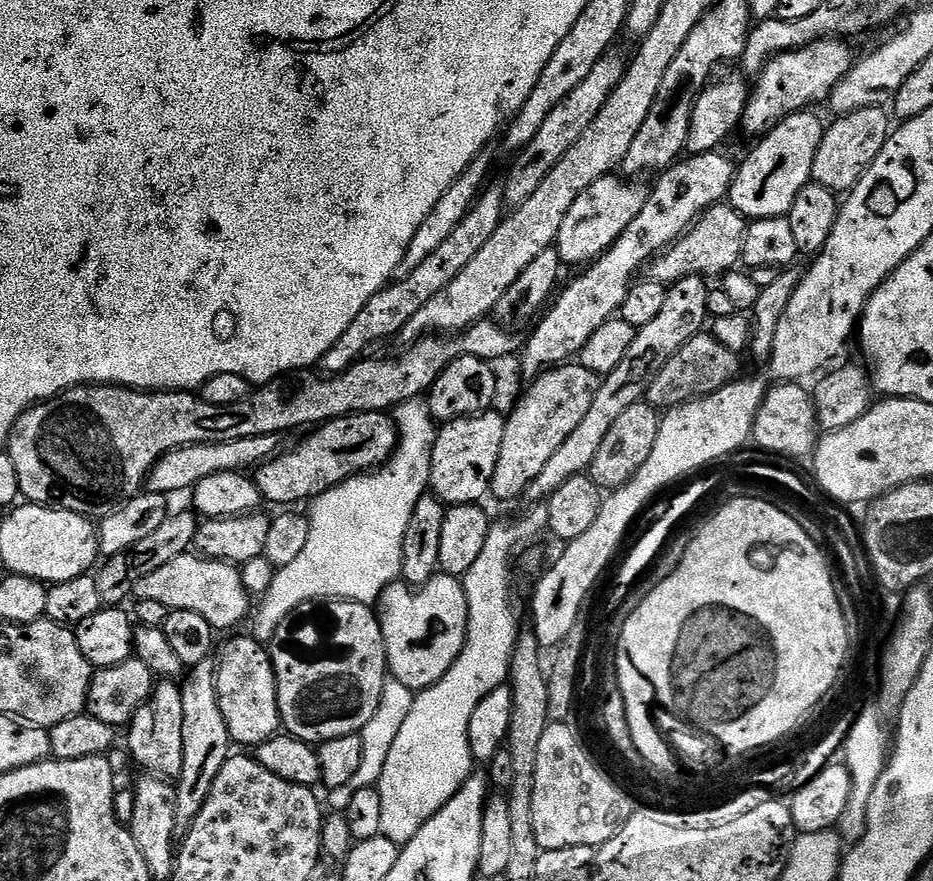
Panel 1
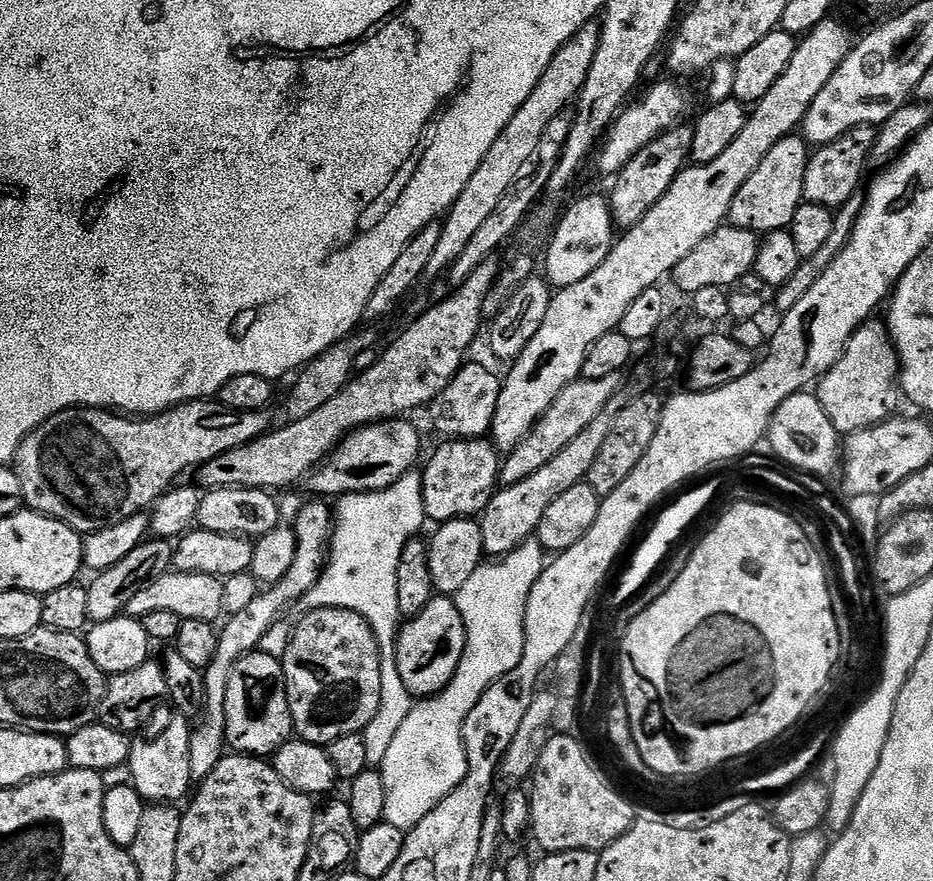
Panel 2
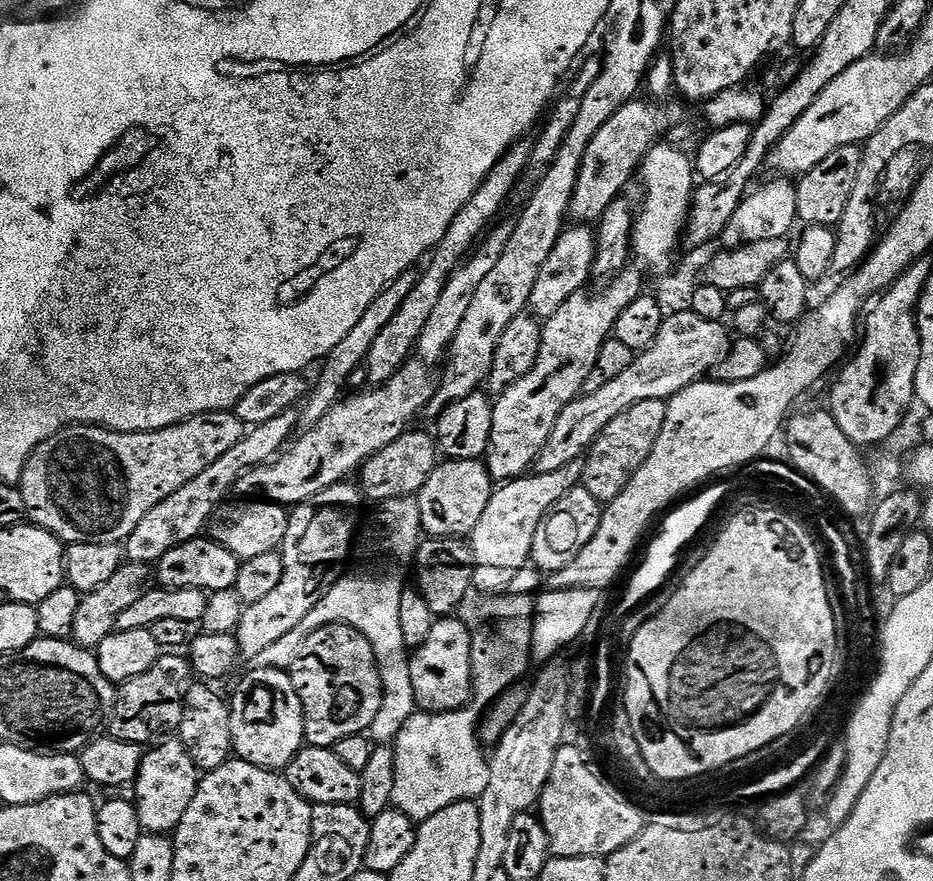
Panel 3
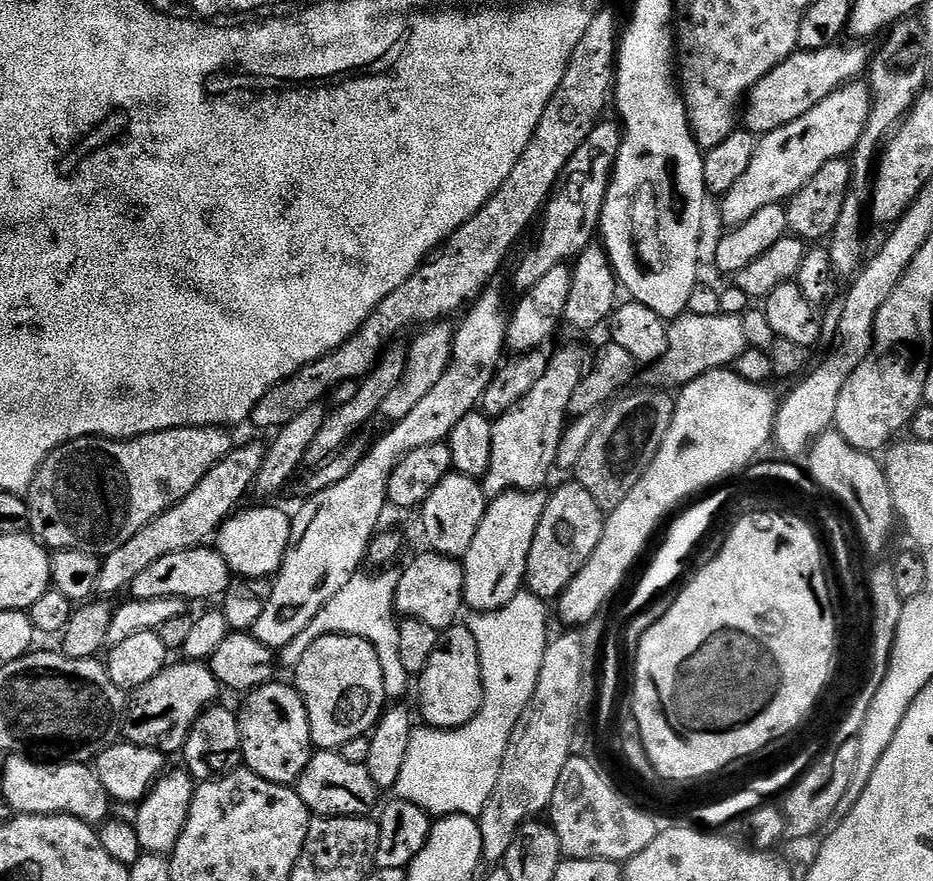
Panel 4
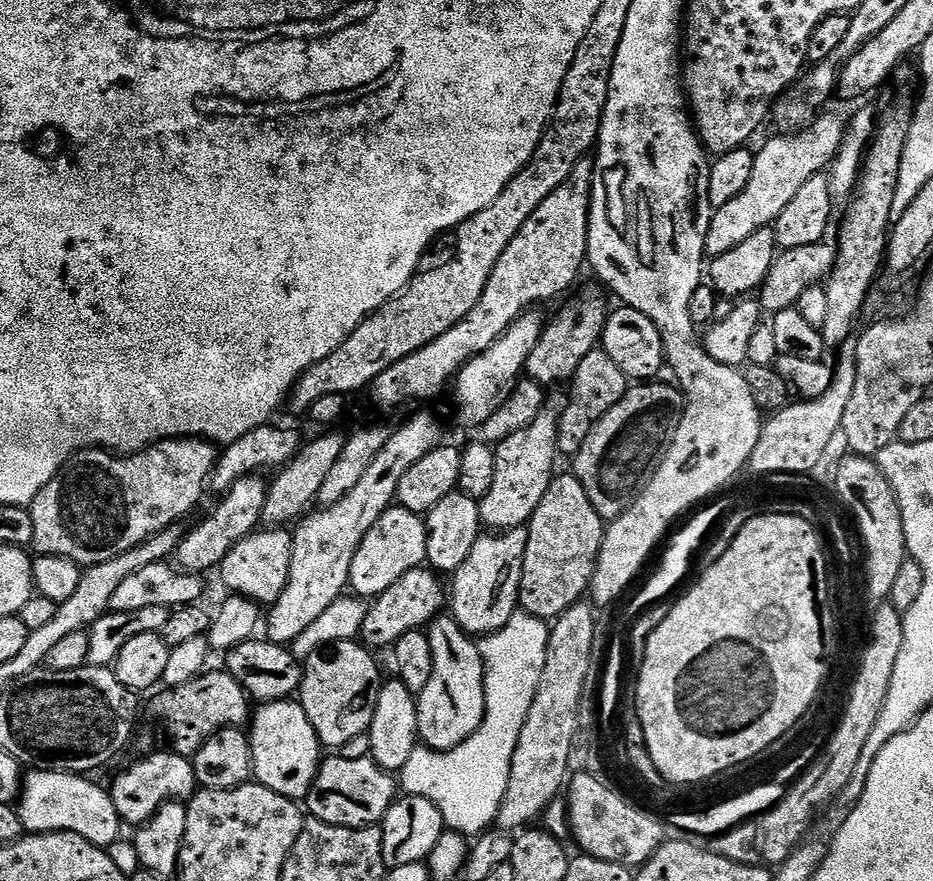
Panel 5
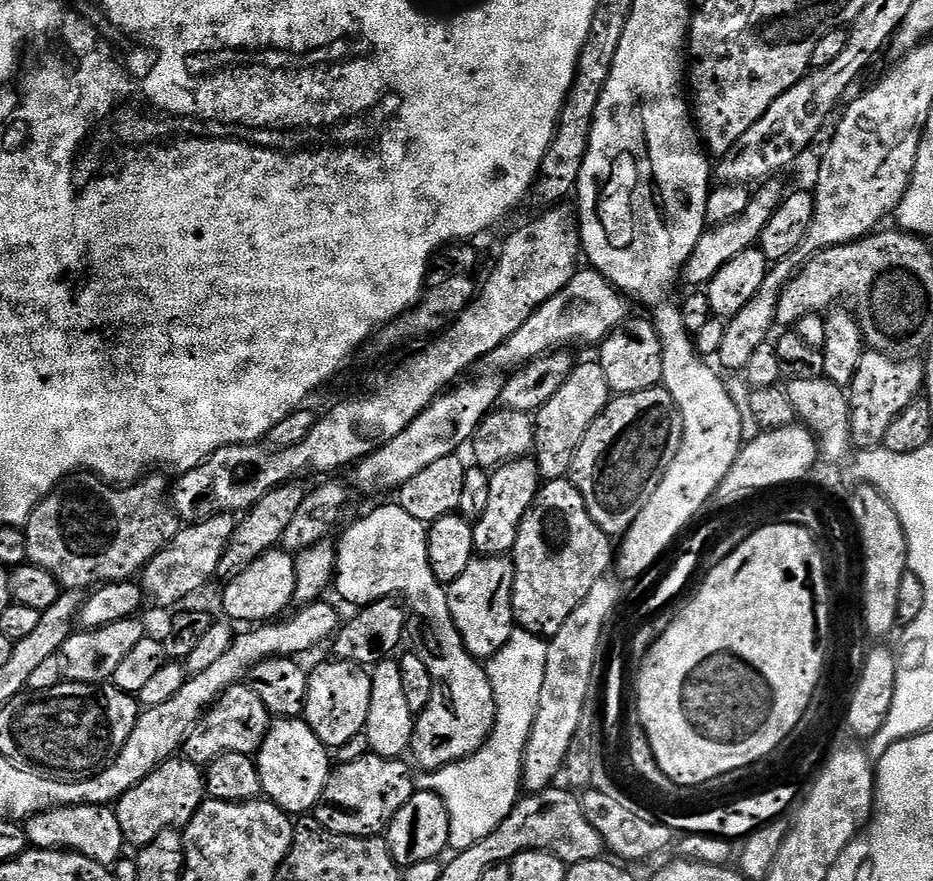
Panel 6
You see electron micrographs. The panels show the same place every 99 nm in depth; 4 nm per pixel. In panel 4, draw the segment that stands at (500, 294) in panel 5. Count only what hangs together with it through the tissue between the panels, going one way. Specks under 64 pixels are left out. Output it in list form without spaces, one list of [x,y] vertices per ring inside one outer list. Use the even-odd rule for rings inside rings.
[[[601,122],[596,125],[590,138],[586,138],[586,142],[582,142],[582,146],[574,150],[574,158],[570,158],[570,162],[564,167],[562,186],[557,187],[539,217],[540,233],[536,236],[536,245],[525,254],[524,261],[516,268],[516,284],[520,290],[532,288],[542,282],[542,278],[546,278],[550,270],[575,261],[582,250],[586,250],[586,246],[597,239],[602,206],[621,143],[621,125],[616,122]]]

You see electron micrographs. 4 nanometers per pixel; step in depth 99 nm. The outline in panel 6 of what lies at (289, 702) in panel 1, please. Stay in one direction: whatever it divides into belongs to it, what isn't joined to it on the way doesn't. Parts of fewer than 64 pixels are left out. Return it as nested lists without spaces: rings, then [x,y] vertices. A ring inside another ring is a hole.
[[[328,658],[325,664],[314,667],[308,673],[308,693],[303,719],[318,734],[318,738],[330,750],[350,742],[354,734],[364,731],[364,723],[370,714],[372,674],[365,665],[349,660]]]

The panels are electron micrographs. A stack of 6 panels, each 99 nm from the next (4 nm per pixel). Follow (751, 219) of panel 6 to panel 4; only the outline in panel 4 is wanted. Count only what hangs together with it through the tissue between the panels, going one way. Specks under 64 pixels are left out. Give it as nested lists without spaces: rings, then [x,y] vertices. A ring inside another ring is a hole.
[[[853,82],[830,94],[830,98],[822,98],[822,102],[818,102],[818,106],[810,110],[810,114],[802,114],[802,118],[759,137],[756,141],[754,159],[750,161],[746,174],[742,174],[742,178],[738,178],[734,187],[719,201],[720,216],[728,223],[727,227],[734,229],[750,222],[750,218],[754,218],[758,210],[766,210],[766,206],[783,205],[796,196],[798,190],[802,190],[802,186],[806,186],[806,182],[810,182],[810,178],[814,178],[814,174],[818,174],[818,170],[826,166],[826,162],[847,157],[858,138],[862,138],[862,130],[870,118],[871,110],[872,93],[867,83]]]

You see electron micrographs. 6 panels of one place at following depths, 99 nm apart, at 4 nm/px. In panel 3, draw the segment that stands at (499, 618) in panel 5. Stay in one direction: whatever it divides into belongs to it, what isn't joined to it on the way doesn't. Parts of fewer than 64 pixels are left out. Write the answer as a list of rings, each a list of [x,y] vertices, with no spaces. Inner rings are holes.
[[[578,459],[550,474],[529,474],[501,483],[493,491],[490,502],[486,502],[486,511],[470,537],[472,563],[476,565],[472,579],[475,591],[489,594],[507,591],[521,568],[531,561],[534,534],[538,534],[542,518],[546,518],[546,514],[559,500],[566,498],[570,490],[581,487],[583,469],[583,459]]]

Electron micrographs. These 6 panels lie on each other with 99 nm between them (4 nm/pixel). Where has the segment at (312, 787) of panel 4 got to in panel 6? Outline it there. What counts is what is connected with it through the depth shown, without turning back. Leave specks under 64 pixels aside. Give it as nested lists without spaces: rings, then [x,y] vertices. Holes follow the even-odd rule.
[[[369,754],[358,758],[358,762],[339,765],[328,779],[324,799],[318,808],[320,823],[343,836],[380,836],[414,791],[413,765],[404,763],[408,762]]]

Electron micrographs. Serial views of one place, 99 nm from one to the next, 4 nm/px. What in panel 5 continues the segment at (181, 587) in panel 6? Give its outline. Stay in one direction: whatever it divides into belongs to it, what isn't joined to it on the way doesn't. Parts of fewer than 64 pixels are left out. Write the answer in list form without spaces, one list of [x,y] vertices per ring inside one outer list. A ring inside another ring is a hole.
[[[253,474],[243,476],[234,482],[227,492],[223,493],[220,505],[217,506],[200,524],[196,525],[191,531],[188,530],[182,538],[176,553],[176,560],[181,569],[191,571],[197,574],[203,573],[202,570],[210,568],[215,569],[222,558],[229,553],[242,538],[246,537],[252,531],[255,531],[261,523],[264,506],[266,504],[266,494],[268,493],[269,481],[263,475]]]

